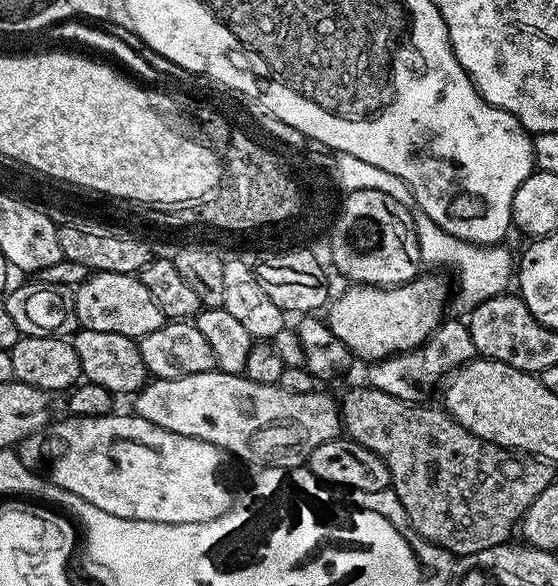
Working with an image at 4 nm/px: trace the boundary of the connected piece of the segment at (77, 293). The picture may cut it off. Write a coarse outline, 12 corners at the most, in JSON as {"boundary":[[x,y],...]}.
{"boundary":[[92,272],[76,323],[139,338],[166,317],[139,275]]}

